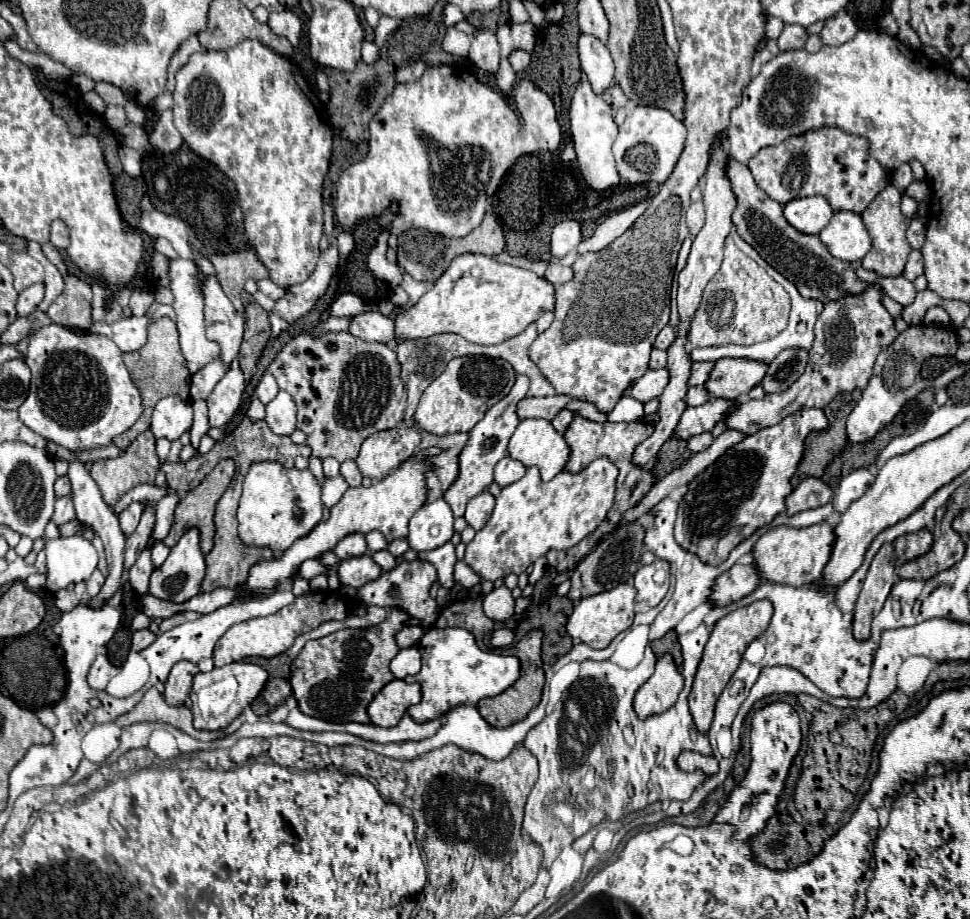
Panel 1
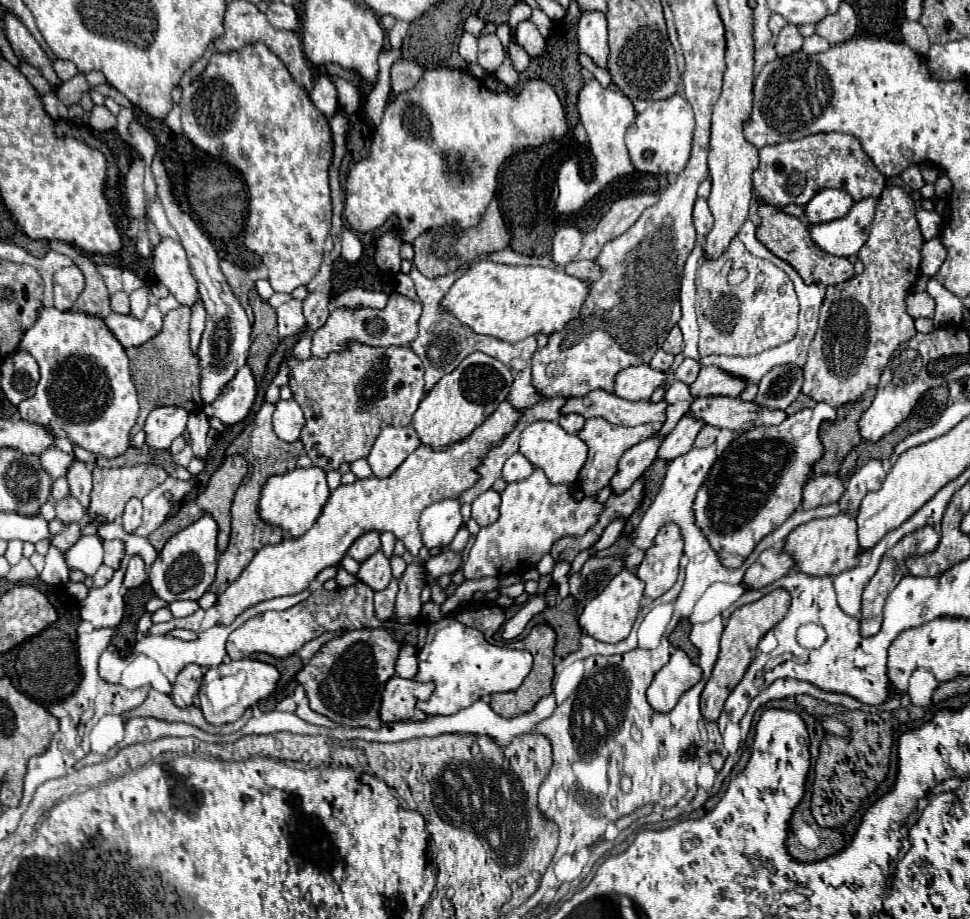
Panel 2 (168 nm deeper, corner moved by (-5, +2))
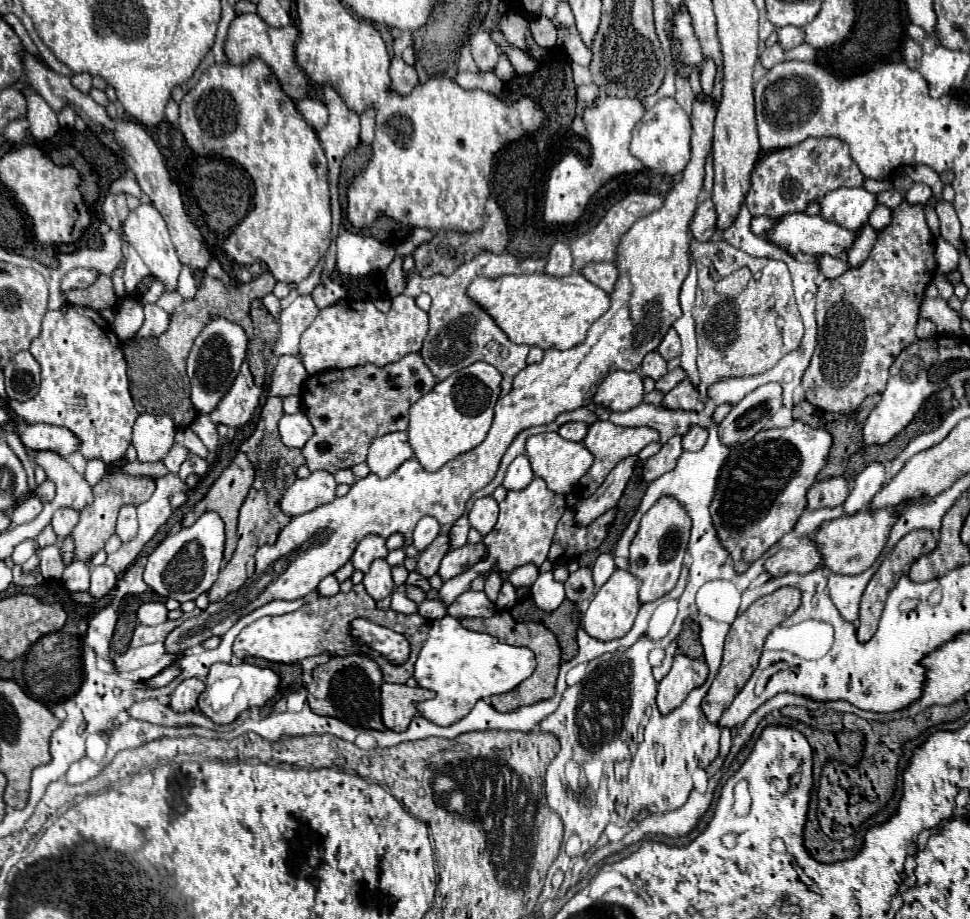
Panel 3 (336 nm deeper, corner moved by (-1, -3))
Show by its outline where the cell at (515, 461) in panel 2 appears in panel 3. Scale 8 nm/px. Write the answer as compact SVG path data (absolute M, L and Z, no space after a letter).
M518 456L510 466L508 466L508 472L504 476L504 488L506 490L522 490L526 488L530 482L534 480L534 472L532 472L532 466L528 462L526 456Z

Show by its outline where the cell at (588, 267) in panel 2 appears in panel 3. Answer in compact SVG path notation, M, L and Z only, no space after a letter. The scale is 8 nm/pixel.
M600 262L600 264L588 264L582 274L594 282L596 286L600 286L604 292L612 292L614 284L618 280L618 268L614 262Z

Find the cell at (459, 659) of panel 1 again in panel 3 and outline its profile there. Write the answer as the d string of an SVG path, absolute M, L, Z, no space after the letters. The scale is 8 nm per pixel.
M444 616L434 620L414 670L418 686L436 692L436 698L418 704L418 712L438 726L450 726L462 720L478 700L514 690L536 668L534 652L522 646L510 646L486 632L466 630L458 618Z

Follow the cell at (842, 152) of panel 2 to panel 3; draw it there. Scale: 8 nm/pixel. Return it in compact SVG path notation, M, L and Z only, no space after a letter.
M808 138L796 146L772 152L756 164L750 176L750 190L744 198L752 216L780 218L790 212L804 212L810 202L820 202L826 192L840 186L862 186L864 176L850 158L848 144L840 138Z

